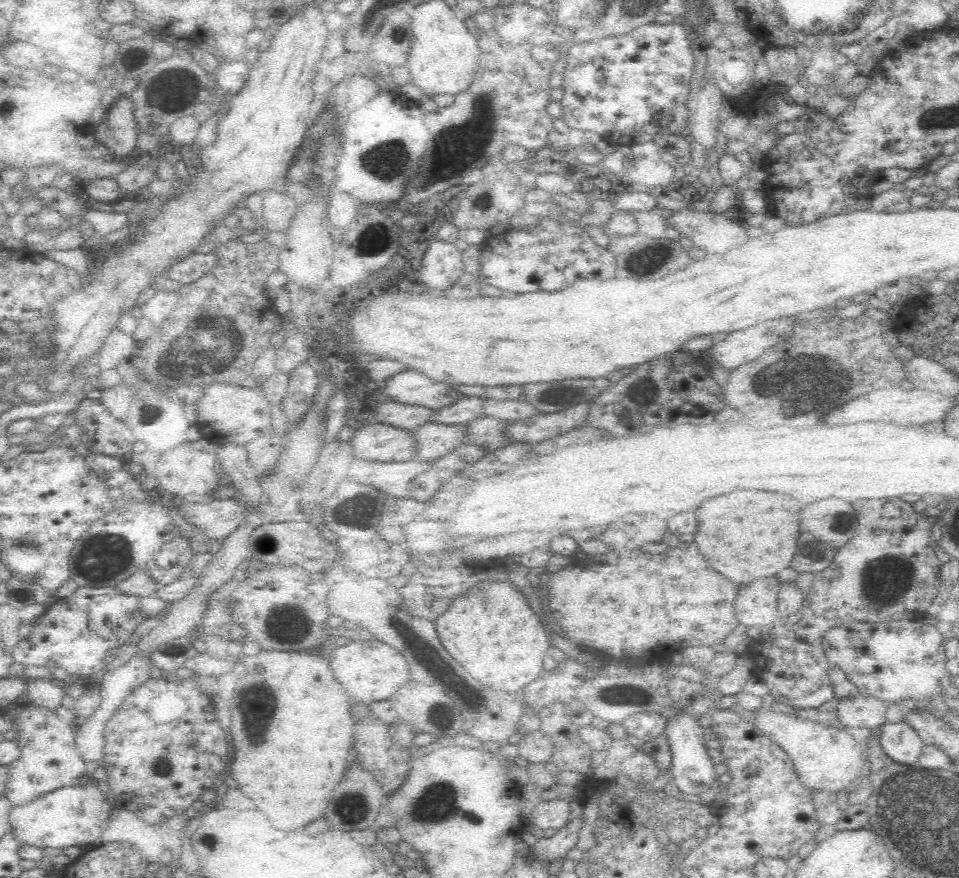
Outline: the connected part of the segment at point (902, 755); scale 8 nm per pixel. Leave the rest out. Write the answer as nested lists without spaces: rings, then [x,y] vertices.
[[[894,719],[885,722],[879,729],[879,743],[890,760],[900,766],[920,768],[926,744],[912,728]]]

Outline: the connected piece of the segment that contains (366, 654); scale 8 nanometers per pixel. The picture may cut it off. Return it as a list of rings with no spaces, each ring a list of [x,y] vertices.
[[[363,638],[358,642],[352,640],[348,646],[338,646],[333,656],[334,658],[329,661],[330,670],[339,682],[346,686],[345,690],[354,694],[353,698],[359,698],[359,700],[387,706],[391,696],[412,679],[409,662],[401,652],[388,645],[385,640],[384,642],[377,638],[368,640]]]

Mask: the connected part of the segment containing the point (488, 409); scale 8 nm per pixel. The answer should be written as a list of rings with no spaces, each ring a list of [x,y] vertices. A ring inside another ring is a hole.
[[[500,394],[492,399],[483,400],[481,404],[481,414],[504,424],[526,419],[538,413],[531,404],[522,402],[518,398],[510,399]]]

